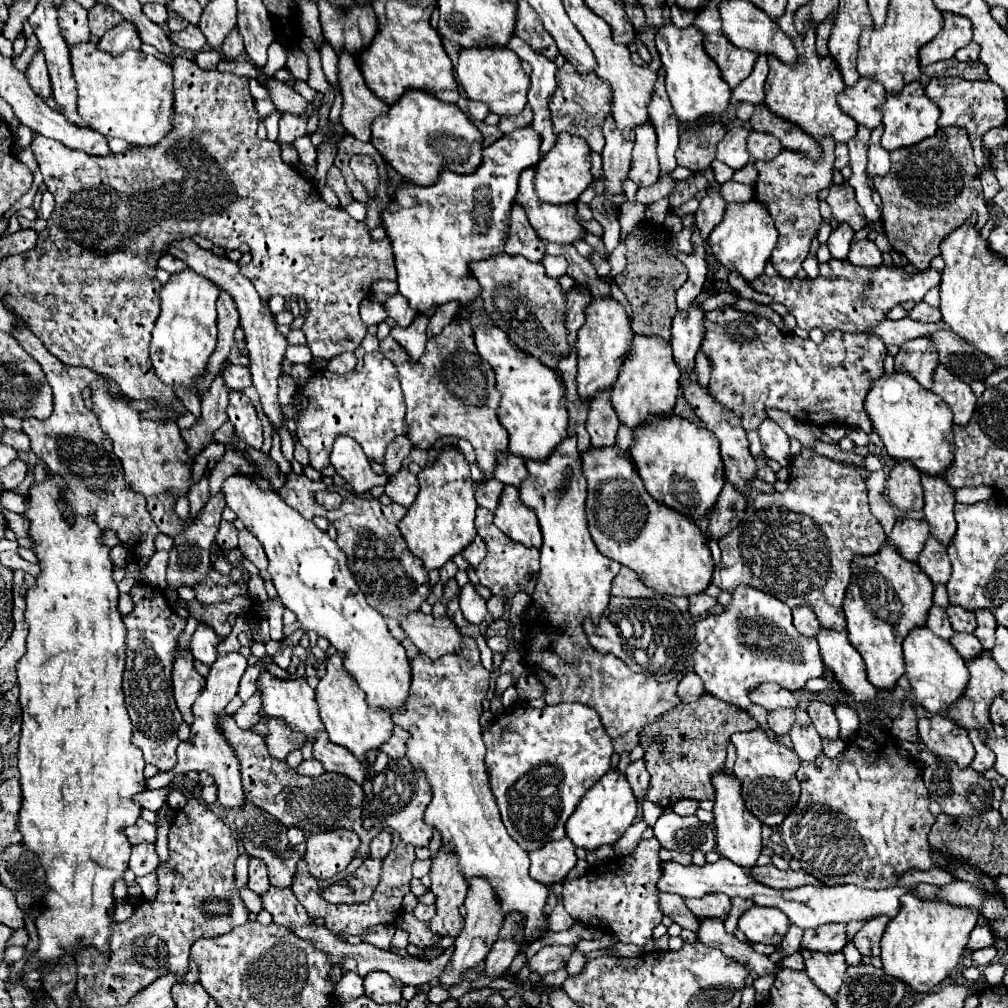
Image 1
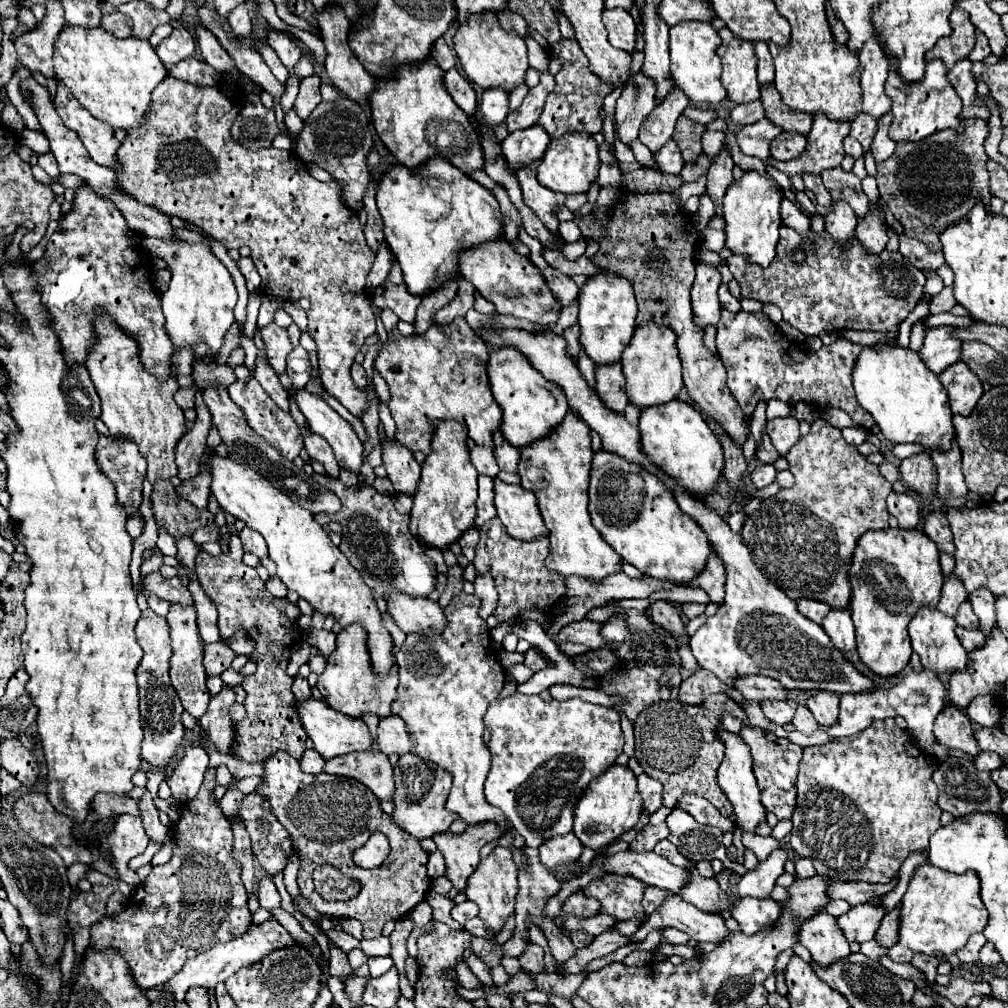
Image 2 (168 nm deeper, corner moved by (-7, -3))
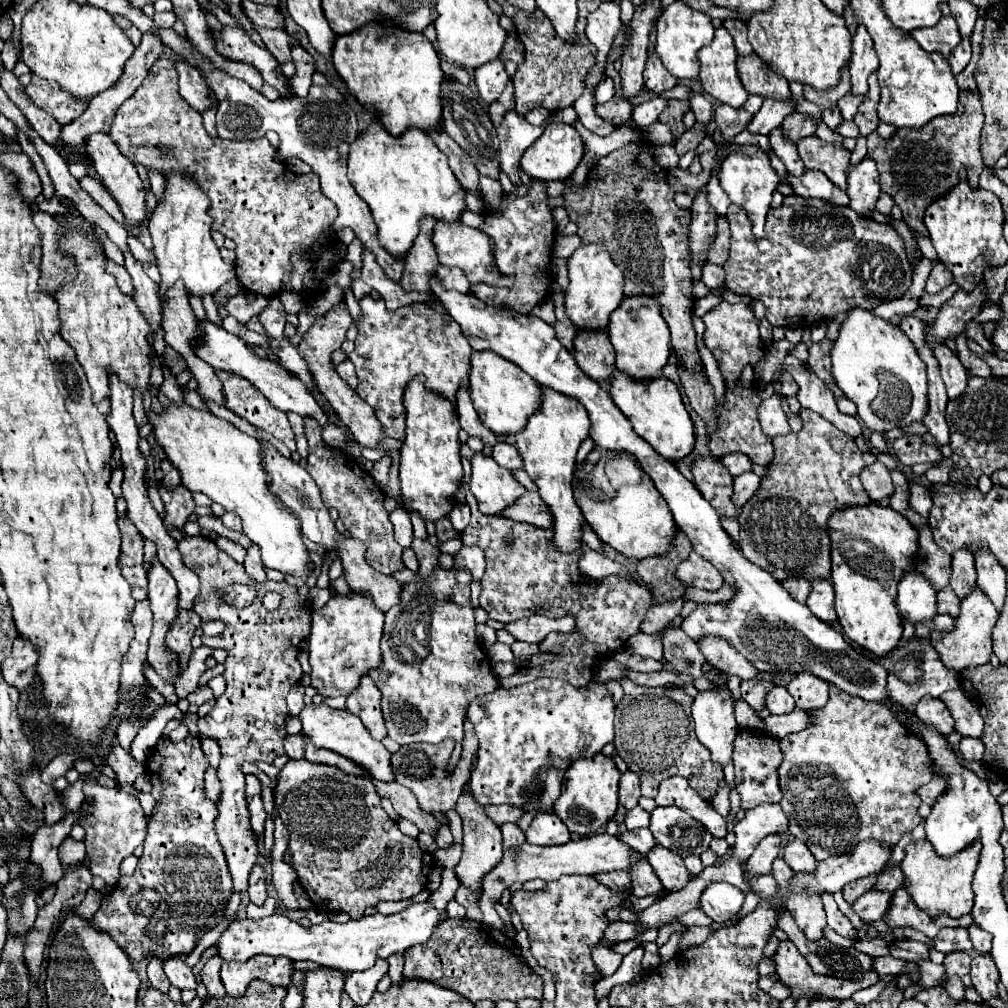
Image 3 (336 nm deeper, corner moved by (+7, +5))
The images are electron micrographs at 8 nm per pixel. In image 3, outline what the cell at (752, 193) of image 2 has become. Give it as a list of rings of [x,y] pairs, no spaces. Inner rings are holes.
[[[751,144],[739,146],[737,152],[731,152],[725,158],[719,180],[721,180],[721,188],[729,194],[733,204],[737,204],[739,208],[749,210],[749,220],[753,222],[753,234],[763,236],[765,216],[767,216],[767,212],[771,208],[771,194],[777,190],[777,186],[781,182],[775,168],[771,166],[769,154],[763,152],[759,146],[751,146]]]

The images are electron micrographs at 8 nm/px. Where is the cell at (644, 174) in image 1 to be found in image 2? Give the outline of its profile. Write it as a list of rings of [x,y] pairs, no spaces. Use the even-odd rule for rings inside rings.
[[[675,88],[675,92],[671,92],[671,96],[667,96],[667,100],[663,104],[655,106],[653,112],[643,120],[641,132],[639,132],[639,140],[653,154],[657,154],[671,140],[677,116],[687,106],[689,106],[687,104],[687,96],[683,96],[683,92],[679,92],[679,88]]]

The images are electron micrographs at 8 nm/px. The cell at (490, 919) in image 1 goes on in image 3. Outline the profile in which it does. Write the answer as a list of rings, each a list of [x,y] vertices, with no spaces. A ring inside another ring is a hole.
[[[465,790],[463,796],[457,800],[457,806],[455,806],[457,814],[461,816],[463,820],[463,856],[455,868],[459,880],[463,886],[469,886],[473,890],[477,890],[481,886],[481,880],[483,876],[493,870],[497,866],[497,862],[501,860],[503,856],[503,848],[501,848],[501,828],[489,818],[485,816],[485,808],[481,804],[477,804],[477,800],[473,798],[473,792],[471,790]]]

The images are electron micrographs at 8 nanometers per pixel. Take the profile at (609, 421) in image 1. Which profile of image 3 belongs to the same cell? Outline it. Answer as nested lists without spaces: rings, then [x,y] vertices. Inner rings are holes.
[[[579,330],[575,340],[575,360],[593,380],[607,380],[615,370],[615,350],[603,330]]]

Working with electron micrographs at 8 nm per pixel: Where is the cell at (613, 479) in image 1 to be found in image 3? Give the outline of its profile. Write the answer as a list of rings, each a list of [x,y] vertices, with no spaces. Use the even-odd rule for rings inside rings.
[[[595,446],[575,470],[573,492],[585,522],[595,530],[599,540],[613,546],[623,556],[641,560],[669,552],[677,532],[675,520],[665,498],[661,498],[653,480],[641,470],[633,454]]]

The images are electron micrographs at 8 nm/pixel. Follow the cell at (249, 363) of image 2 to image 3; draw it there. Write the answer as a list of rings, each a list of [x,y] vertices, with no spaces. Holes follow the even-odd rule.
[[[150,168],[147,170],[148,172],[148,176],[150,179],[150,184],[151,184],[151,189],[153,191],[153,193],[155,194],[156,198],[159,198],[159,200],[161,200],[161,198],[163,198],[163,192],[165,189],[165,180],[162,177],[162,174],[154,168]]]

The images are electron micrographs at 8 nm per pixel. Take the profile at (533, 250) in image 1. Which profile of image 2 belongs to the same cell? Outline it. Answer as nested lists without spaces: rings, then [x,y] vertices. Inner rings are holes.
[[[477,172],[477,174],[469,174],[473,180],[477,180],[479,184],[483,184],[485,188],[489,188],[491,192],[495,192],[495,198],[499,200],[499,206],[501,206],[501,214],[503,214],[503,232],[505,232],[505,238],[509,242],[515,242],[519,240],[519,230],[523,228],[523,220],[521,220],[521,214],[519,210],[513,206],[513,202],[509,200],[505,188],[501,188],[497,182],[493,182],[485,172]]]

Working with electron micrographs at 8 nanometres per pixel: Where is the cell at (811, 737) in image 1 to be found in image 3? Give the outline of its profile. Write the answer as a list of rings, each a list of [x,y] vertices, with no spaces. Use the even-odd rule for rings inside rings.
[[[775,686],[765,694],[765,706],[771,714],[789,714],[795,708],[793,698],[783,686]]]

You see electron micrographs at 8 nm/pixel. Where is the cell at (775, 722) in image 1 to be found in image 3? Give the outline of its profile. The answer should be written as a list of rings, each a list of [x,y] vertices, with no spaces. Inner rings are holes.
[[[759,678],[743,680],[741,682],[741,698],[753,710],[761,710],[765,706],[765,692],[769,692],[769,688],[773,688],[773,684],[771,682],[763,682]]]

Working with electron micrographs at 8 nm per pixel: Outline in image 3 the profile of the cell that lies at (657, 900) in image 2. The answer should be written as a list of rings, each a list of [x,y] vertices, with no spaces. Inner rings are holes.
[[[615,870],[615,872],[605,872],[605,874],[595,874],[595,880],[617,890],[617,892],[623,892],[629,888],[631,880],[629,880],[629,874],[625,870]]]

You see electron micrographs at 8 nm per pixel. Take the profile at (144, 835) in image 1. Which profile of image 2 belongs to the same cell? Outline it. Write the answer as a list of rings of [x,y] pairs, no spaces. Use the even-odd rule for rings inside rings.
[[[131,814],[117,816],[115,828],[111,830],[111,836],[107,836],[107,840],[107,850],[111,850],[111,864],[119,870],[121,880],[129,886],[137,886],[139,878],[127,868],[127,862],[133,856],[141,854],[149,844],[141,818]]]

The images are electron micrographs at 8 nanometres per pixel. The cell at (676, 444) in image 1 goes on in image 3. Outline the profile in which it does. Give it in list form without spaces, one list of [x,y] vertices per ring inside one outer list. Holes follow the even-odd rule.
[[[613,370],[611,376],[611,398],[615,406],[625,414],[625,418],[631,422],[635,432],[649,442],[663,458],[667,460],[681,460],[687,454],[691,454],[693,444],[695,444],[695,434],[693,434],[693,422],[683,406],[681,394],[677,386],[667,378],[667,376],[655,376],[655,378],[645,378],[637,380],[625,372]]]

